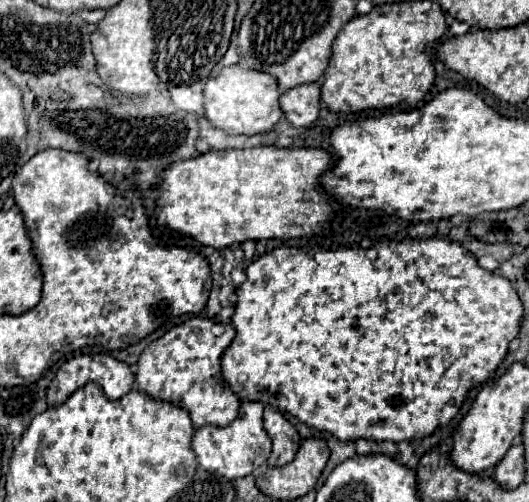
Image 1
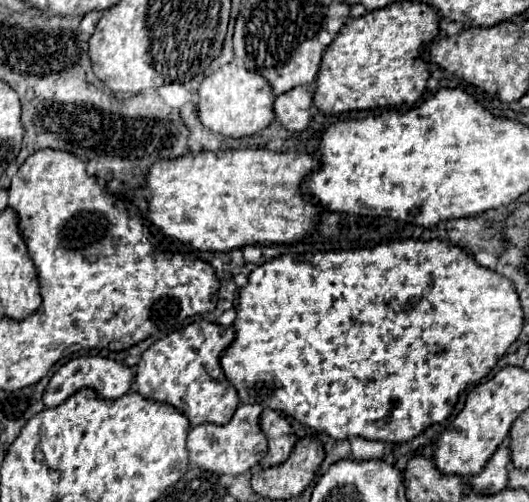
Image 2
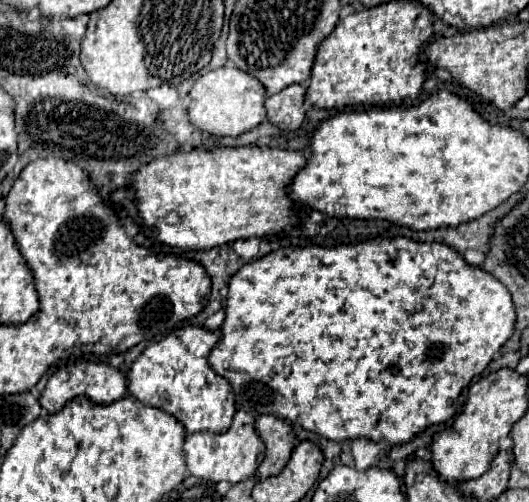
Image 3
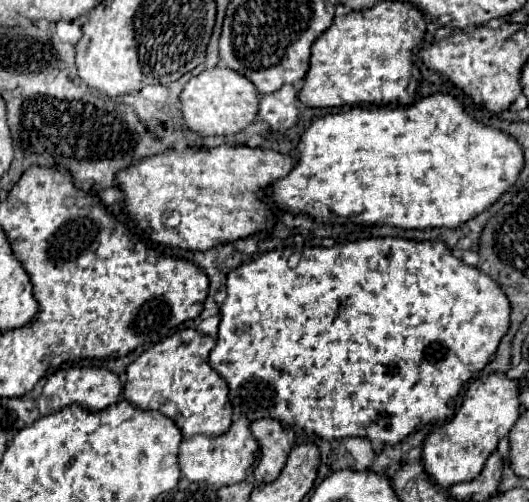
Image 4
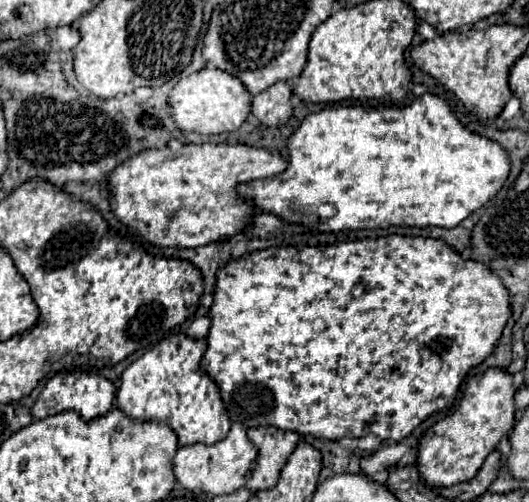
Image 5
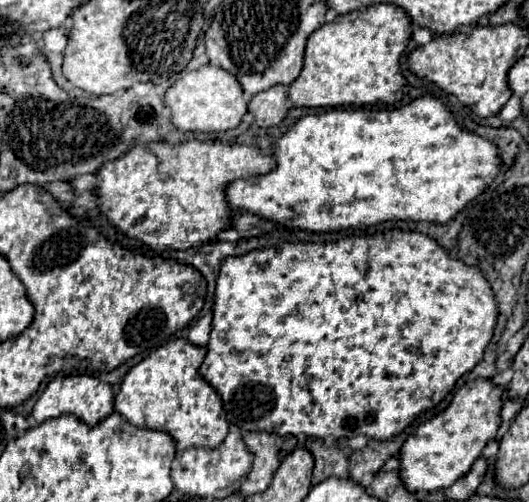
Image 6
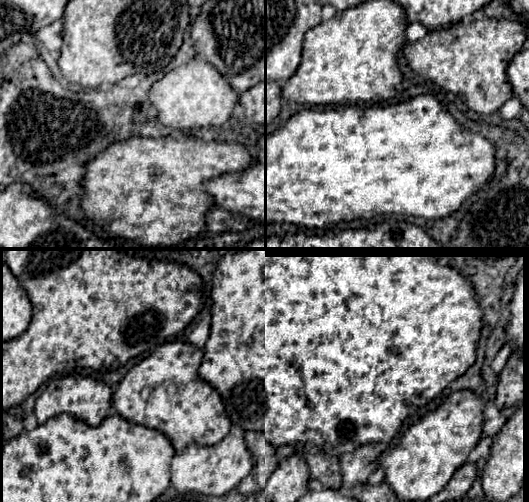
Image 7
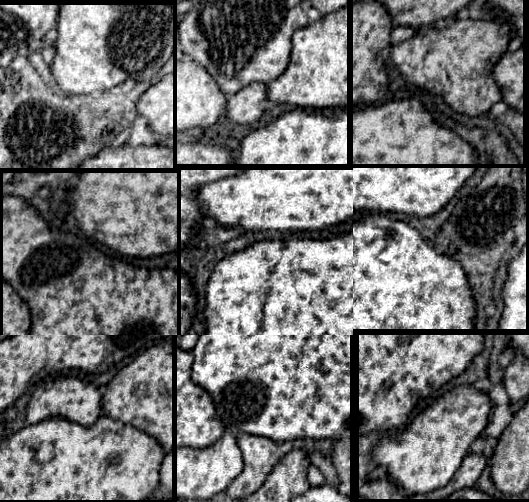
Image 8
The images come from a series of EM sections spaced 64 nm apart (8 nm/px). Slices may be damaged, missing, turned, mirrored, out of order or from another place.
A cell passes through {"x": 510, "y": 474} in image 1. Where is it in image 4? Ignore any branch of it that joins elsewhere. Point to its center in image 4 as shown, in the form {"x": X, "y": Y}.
{"x": 478, "y": 491}

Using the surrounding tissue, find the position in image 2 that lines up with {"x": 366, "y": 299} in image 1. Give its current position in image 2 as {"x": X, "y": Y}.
{"x": 371, "y": 305}

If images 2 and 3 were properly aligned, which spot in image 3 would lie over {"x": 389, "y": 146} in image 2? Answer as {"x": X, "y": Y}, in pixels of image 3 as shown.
{"x": 390, "y": 145}

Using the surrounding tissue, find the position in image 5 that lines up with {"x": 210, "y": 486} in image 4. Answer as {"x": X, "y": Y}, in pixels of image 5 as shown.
{"x": 210, "y": 491}

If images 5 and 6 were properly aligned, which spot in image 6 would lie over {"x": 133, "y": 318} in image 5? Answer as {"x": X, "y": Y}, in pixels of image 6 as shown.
{"x": 135, "y": 318}

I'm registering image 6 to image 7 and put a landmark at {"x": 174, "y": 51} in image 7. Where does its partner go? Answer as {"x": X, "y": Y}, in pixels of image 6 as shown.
{"x": 179, "y": 56}

